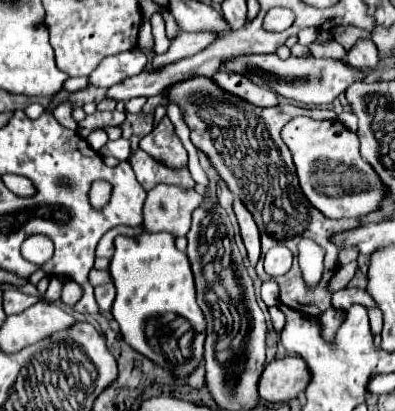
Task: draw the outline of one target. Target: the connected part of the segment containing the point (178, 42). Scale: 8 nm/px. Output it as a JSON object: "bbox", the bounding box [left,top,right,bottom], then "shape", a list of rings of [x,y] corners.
{"bbox":[152,32,216,68],"shape":[[[180,32],[176,40],[172,40],[170,48],[166,54],[162,56],[156,56],[152,60],[152,68],[162,68],[170,62],[176,62],[180,58],[186,58],[186,56],[192,56],[196,52],[200,52],[202,48],[206,48],[210,42],[214,42],[216,38],[210,36],[210,34],[184,34]]]}

